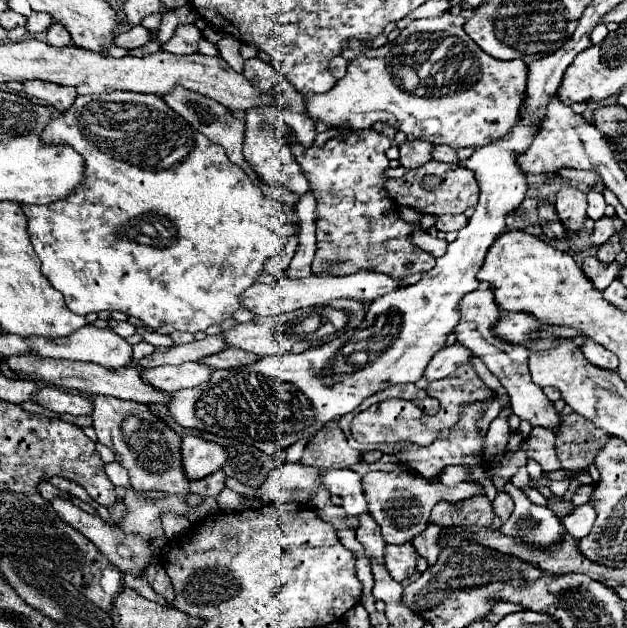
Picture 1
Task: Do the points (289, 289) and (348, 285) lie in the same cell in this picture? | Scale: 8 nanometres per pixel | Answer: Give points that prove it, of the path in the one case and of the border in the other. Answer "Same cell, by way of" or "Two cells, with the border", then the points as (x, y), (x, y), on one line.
Same cell, by way of (319, 290)

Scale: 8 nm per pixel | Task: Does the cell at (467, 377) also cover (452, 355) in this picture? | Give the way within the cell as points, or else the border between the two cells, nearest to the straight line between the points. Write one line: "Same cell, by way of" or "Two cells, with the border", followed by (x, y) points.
Two cells, with the border (429, 383), (447, 378), (447, 376), (454, 374), (457, 368), (460, 368), (463, 364), (471, 363)

